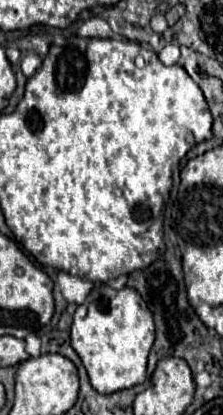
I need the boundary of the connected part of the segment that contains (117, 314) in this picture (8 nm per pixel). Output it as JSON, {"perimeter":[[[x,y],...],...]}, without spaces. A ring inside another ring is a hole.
{"perimeter":[[[99,285],[89,293],[85,303],[79,305],[73,315],[71,345],[87,369],[93,389],[97,389],[99,393],[115,393],[115,391],[129,389],[133,385],[143,383],[145,371],[147,371],[147,355],[151,351],[153,341],[155,341],[153,315],[149,313],[149,307],[145,305],[145,301],[141,301],[141,295],[129,287],[115,291],[107,285]]]}

